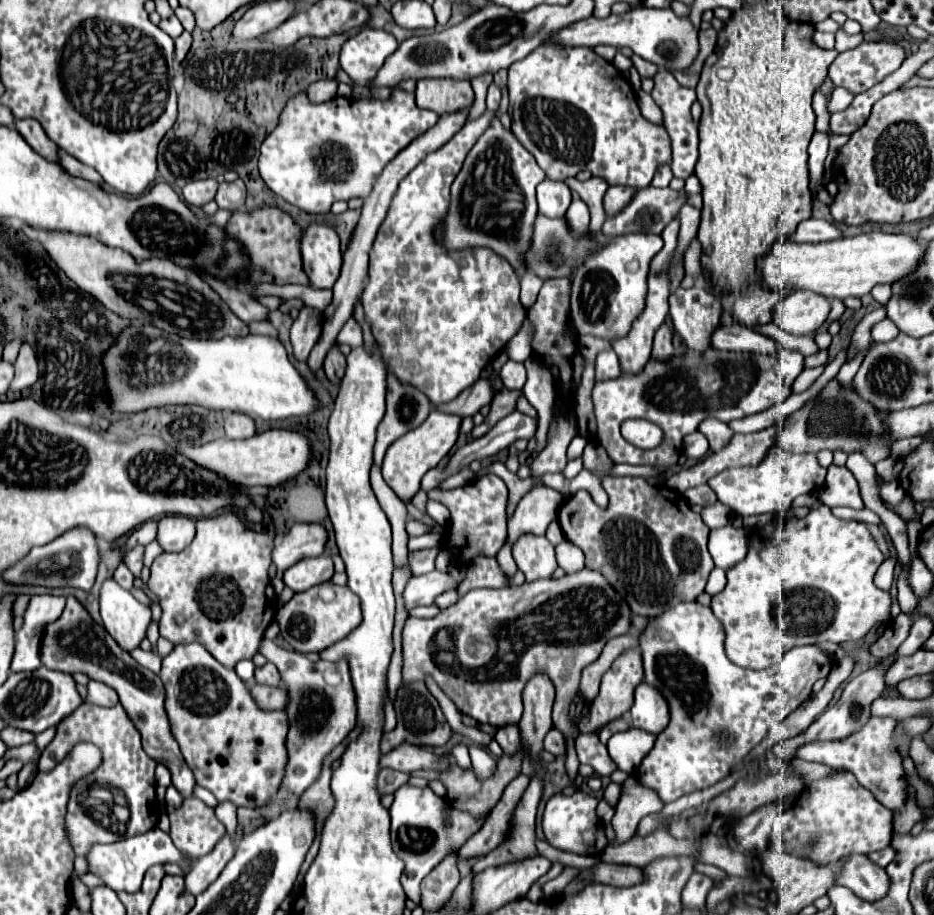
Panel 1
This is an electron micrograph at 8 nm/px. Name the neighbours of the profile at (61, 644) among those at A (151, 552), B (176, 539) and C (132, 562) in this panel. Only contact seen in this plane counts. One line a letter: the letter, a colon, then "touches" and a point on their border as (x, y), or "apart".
A: apart
B: apart
C: apart

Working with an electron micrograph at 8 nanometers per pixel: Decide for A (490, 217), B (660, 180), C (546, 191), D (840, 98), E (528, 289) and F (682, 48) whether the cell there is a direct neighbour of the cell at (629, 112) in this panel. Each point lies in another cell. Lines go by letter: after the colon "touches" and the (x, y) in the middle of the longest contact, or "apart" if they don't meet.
A: touches (530, 153)
B: touches (656, 171)
C: touches (556, 180)
D: apart
E: apart
F: touches (566, 47)

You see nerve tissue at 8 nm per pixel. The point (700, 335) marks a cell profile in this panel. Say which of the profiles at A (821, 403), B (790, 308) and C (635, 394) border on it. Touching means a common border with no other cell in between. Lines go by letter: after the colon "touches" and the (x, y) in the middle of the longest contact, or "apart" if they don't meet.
A: apart
B: apart
C: touches (697, 349)

